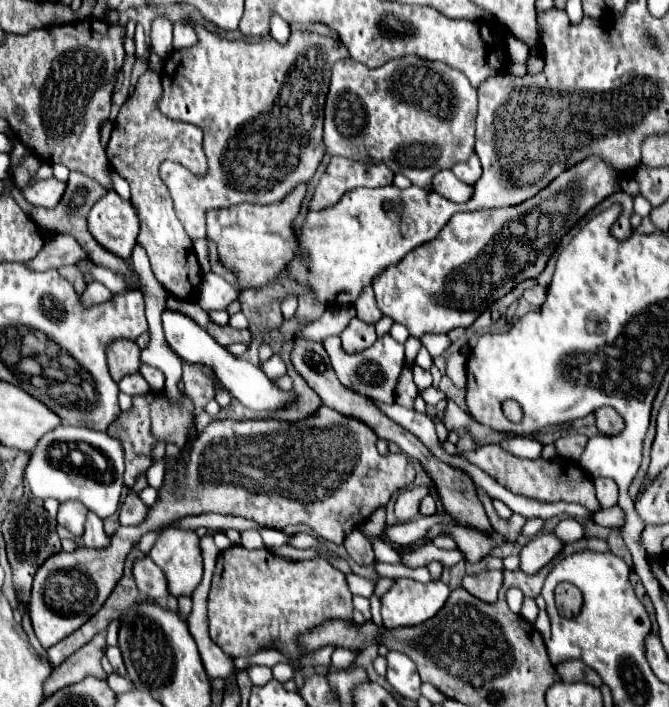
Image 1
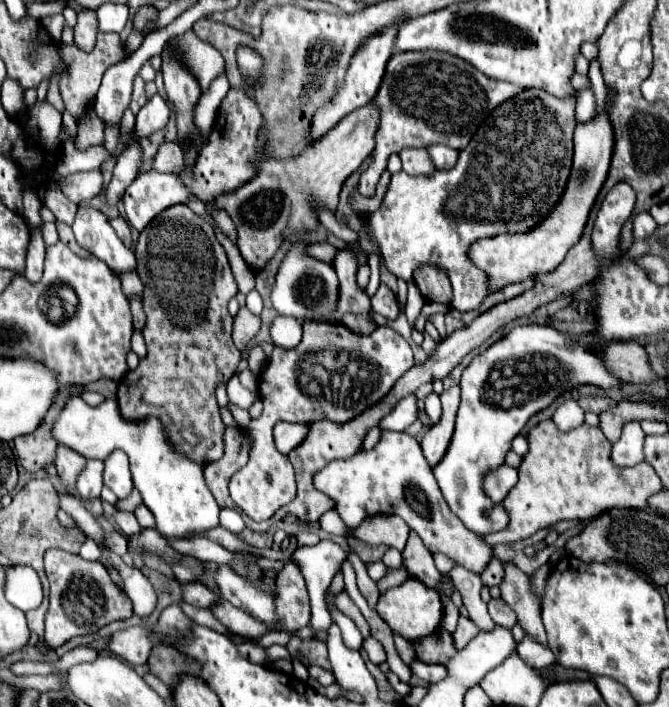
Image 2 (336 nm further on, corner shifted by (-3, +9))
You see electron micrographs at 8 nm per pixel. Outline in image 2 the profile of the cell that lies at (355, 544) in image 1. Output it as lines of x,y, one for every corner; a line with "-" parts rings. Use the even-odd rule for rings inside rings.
383,431
371,451
361,449
349,459
331,461
313,475
313,487
335,501
335,511
347,527
357,527
365,517
373,515
399,515
431,553
443,553
453,559
455,565
475,575
481,575
493,559
493,549
449,511
419,441
405,431

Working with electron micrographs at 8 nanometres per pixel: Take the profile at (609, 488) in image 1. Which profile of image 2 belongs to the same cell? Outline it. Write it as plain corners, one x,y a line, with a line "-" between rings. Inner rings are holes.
629,421
623,425
621,439
613,445
611,459
619,467
633,467
635,463
643,461
643,441
645,433
639,421

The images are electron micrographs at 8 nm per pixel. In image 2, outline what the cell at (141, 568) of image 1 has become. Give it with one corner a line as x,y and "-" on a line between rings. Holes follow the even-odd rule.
191,583
191,585
183,585
183,599
195,607
213,607
217,603
217,597
213,591
209,591
207,587
203,587
201,583

